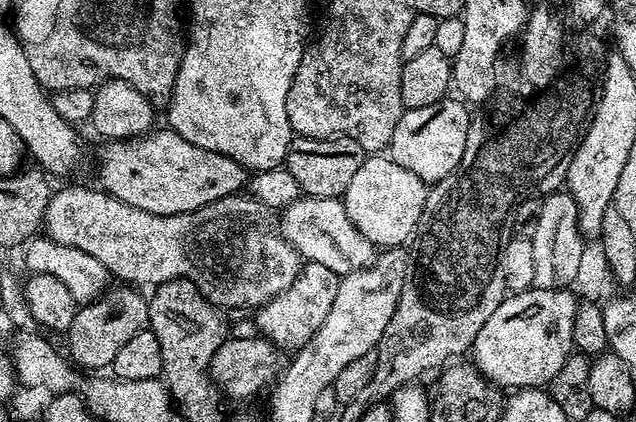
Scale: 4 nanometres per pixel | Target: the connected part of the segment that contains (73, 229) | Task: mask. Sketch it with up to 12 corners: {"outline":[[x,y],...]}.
{"outline":[[65,186],[43,230],[122,283],[258,308],[303,259],[252,196],[152,214]]}

